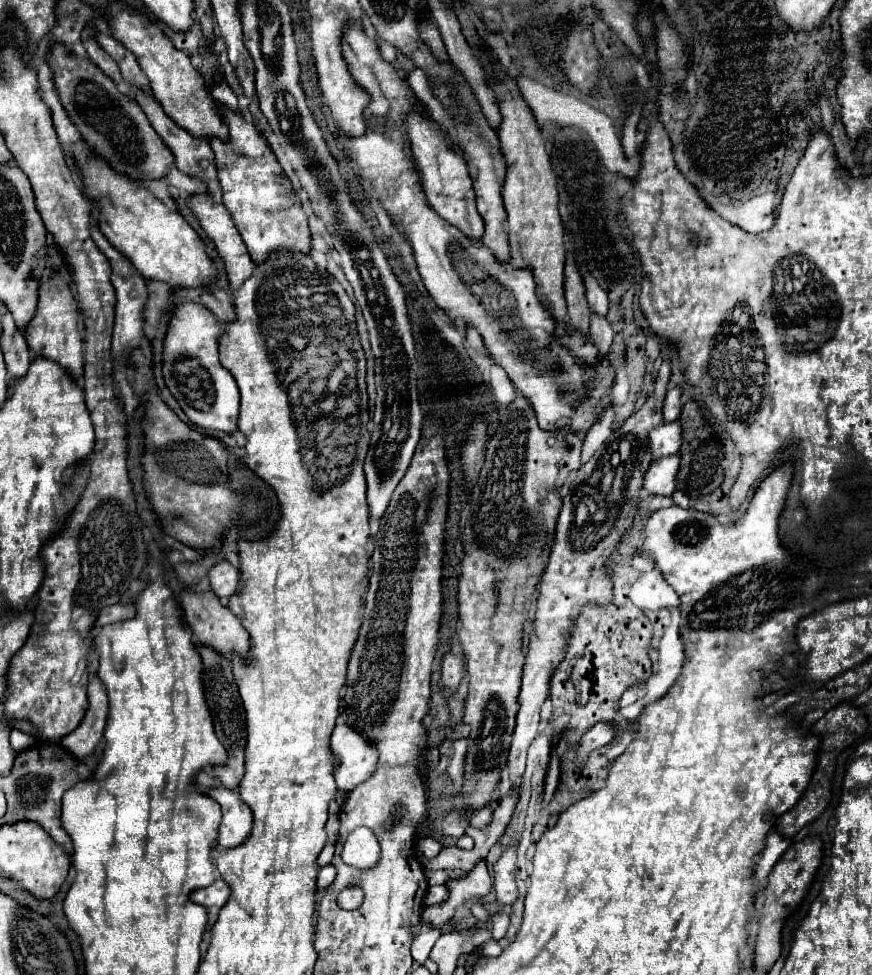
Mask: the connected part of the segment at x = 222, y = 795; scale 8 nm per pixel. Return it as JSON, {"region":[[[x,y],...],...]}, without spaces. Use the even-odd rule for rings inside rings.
{"region":[[[226,787],[210,789],[208,795],[212,799],[216,799],[222,807],[222,823],[220,823],[218,843],[224,849],[234,849],[238,845],[242,845],[252,831],[250,807],[240,799],[240,795],[236,791],[230,791]]]}

